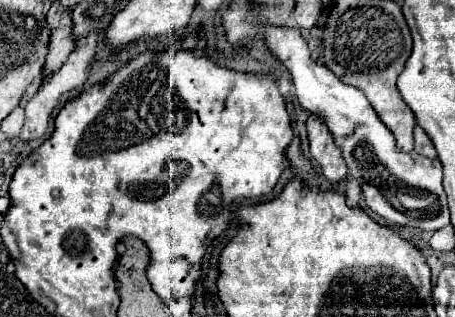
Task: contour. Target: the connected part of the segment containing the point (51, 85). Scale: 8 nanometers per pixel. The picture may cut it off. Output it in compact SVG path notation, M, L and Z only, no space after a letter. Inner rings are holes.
M91 30L83 40L77 42L75 50L67 56L67 60L63 62L63 66L51 74L39 88L39 92L25 104L25 124L23 124L23 130L21 130L21 138L23 140L35 140L35 138L41 138L47 130L47 124L49 124L49 118L51 118L51 112L53 108L57 106L57 100L75 90L77 86L83 86L87 76L89 76L89 70L91 70L91 62L95 58L95 52L97 52L97 44L99 44L99 32L97 30Z

